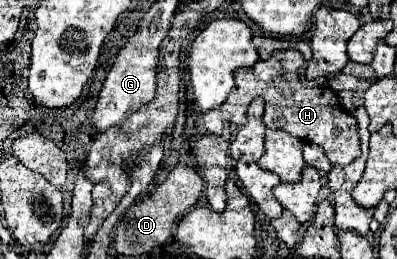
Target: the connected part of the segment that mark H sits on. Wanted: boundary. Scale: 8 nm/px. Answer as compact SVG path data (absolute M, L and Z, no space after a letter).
M297 49L275 51L269 59L257 61L253 67L239 67L235 71L235 85L227 97L227 101L217 109L204 114L204 124L209 133L220 135L224 124L247 123L247 109L255 97L265 99L265 127L287 131L305 143L315 143L325 149L325 155L333 165L349 165L355 157L359 157L359 133L357 123L351 115L345 113L337 93L329 87L305 87L299 77L297 69L305 63Z

